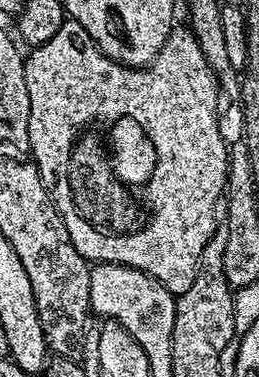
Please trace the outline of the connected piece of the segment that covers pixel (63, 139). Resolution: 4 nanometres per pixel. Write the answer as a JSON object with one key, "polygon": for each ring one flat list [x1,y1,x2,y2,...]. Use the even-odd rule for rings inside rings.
{"polygon":[[65,18,64,24,54,33,54,37,50,37,50,41,27,52,24,72,26,90,30,93,30,121,26,136,28,147,32,150,30,159,40,171,48,195,66,225,66,233,70,233,74,249,92,263,117,263,144,271,150,278,158,280,171,295,179,297,182,293,186,293,186,289,194,285,202,249,206,249,206,241,210,241,218,226,218,212,222,207,224,187,228,184,229,149,229,144,224,142,219,129,222,100,220,87,216,84,216,74,213,73,206,57,202,55,202,49,192,36,191,30,172,30,160,52,152,58,148,66,128,67,124,63,115,63,110,57,106,57,96,48,96,42,90,37,90,33,86,33,82,25,78,25,78,21]]}

